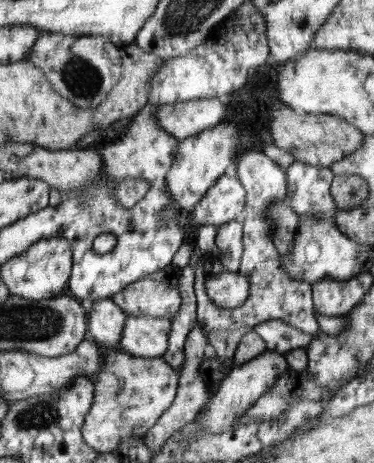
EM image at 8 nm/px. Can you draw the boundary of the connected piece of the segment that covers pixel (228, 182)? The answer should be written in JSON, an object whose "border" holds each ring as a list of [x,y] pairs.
{"border":[[[223,174],[216,185],[188,214],[192,222],[217,227],[232,220],[240,220],[247,206],[247,189],[237,177]]]}

